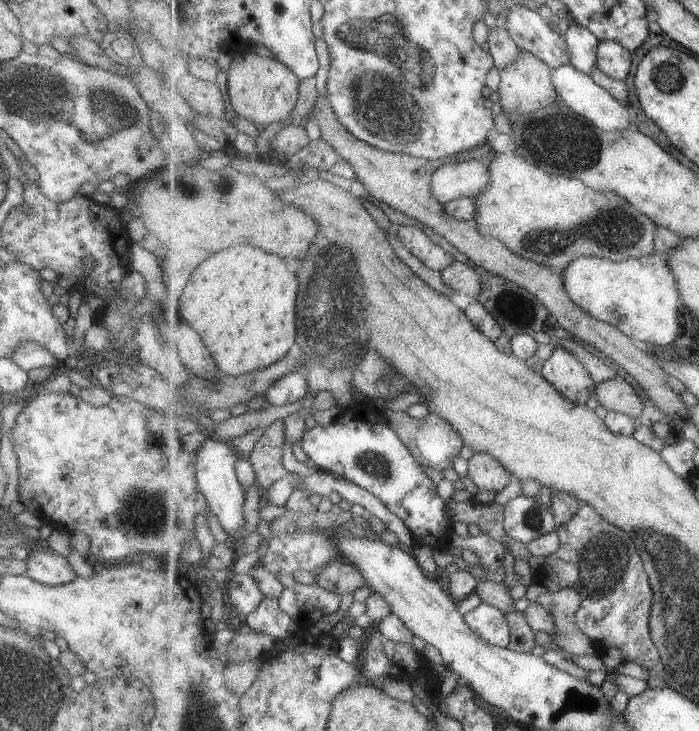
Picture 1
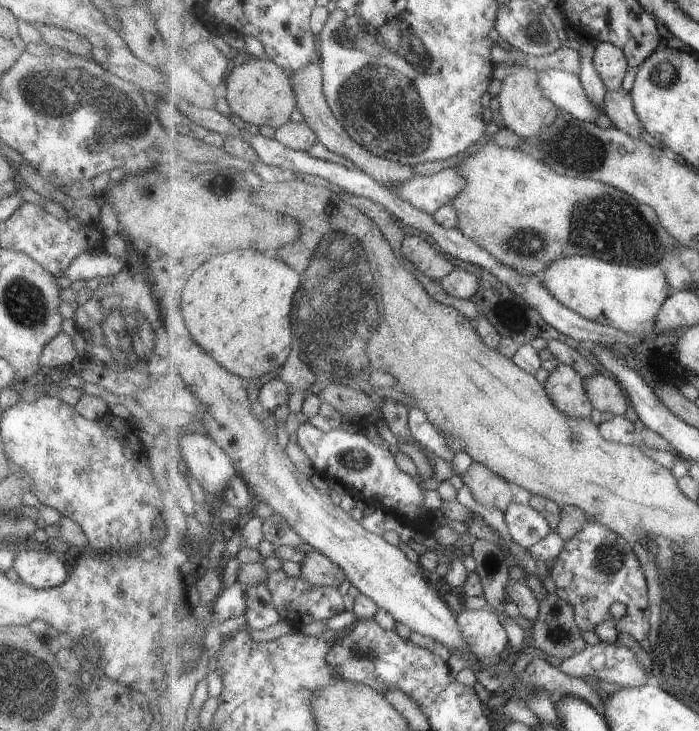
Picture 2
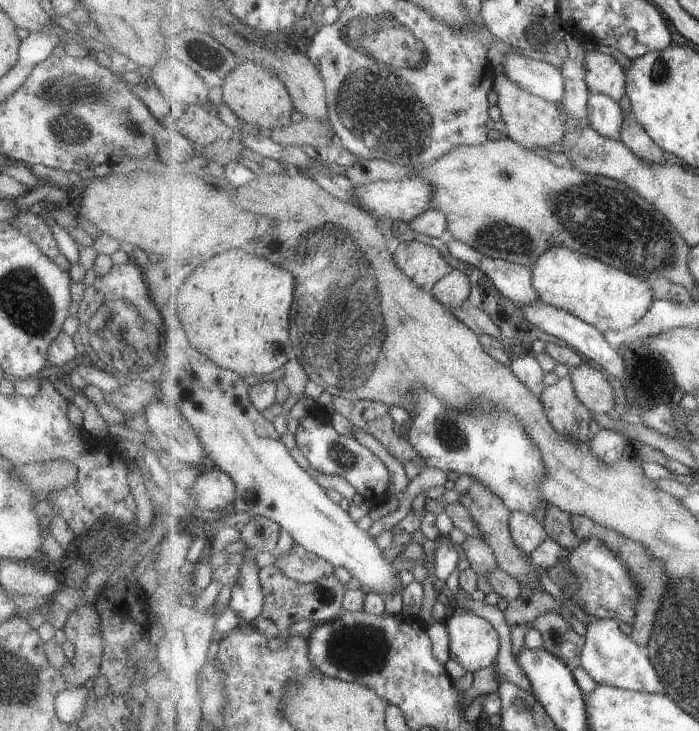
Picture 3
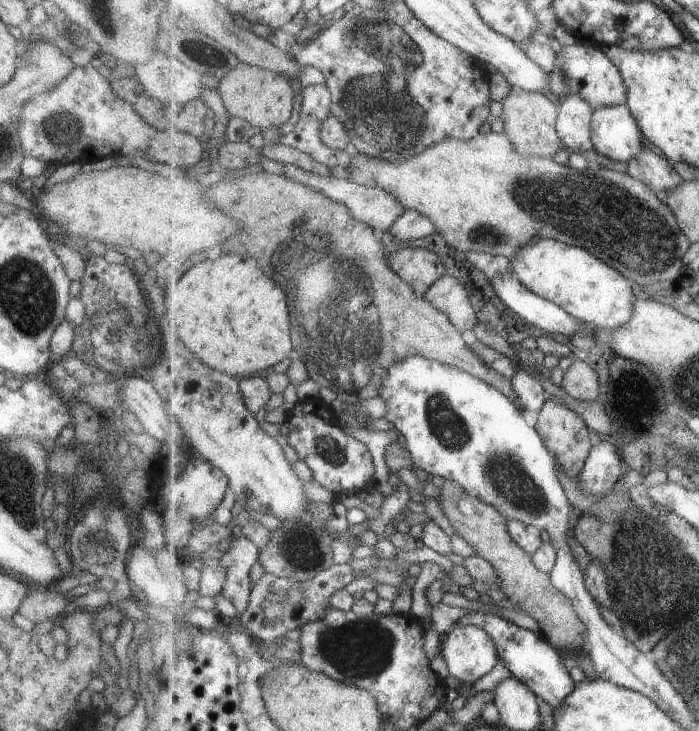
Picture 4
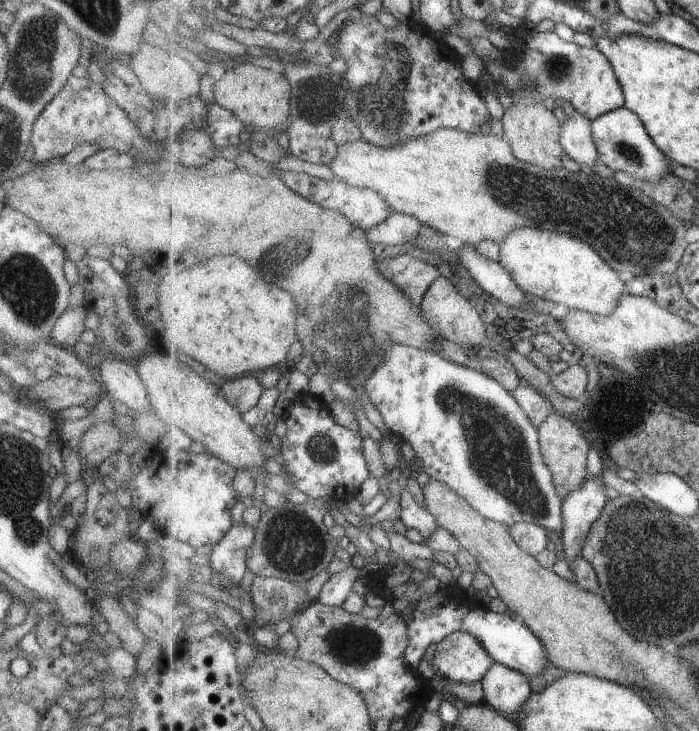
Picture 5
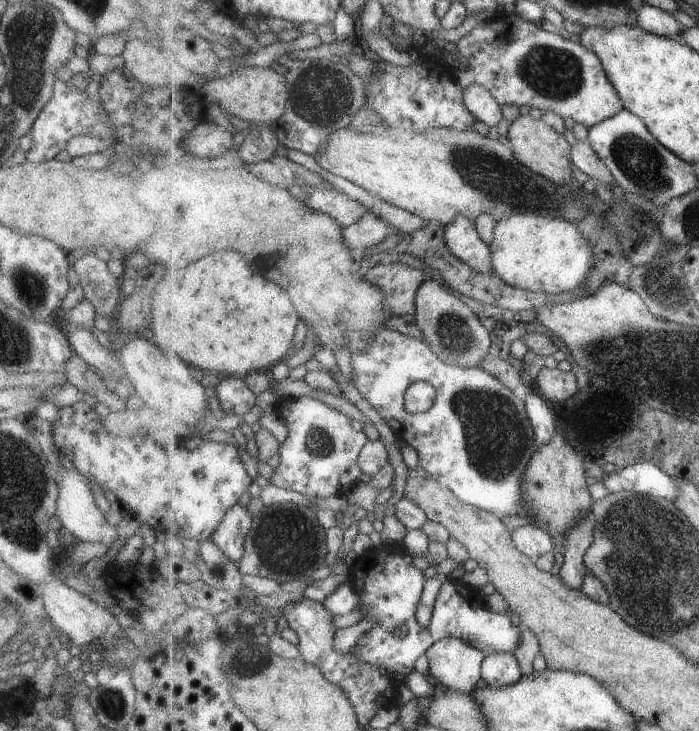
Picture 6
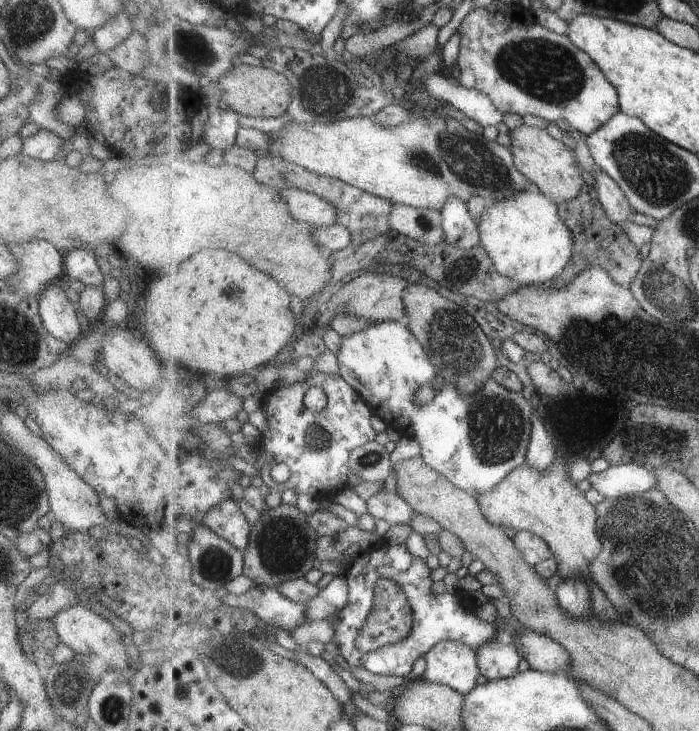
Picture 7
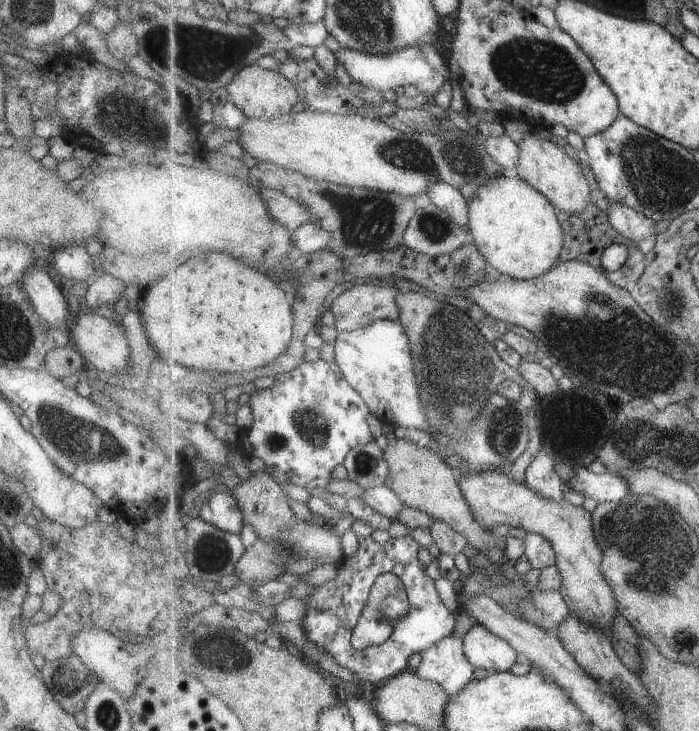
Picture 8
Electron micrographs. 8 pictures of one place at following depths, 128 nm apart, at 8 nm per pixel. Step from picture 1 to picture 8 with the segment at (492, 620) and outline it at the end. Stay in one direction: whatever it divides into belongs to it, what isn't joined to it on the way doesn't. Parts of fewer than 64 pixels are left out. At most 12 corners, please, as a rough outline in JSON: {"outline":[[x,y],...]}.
{"outline":[[445,636],[415,672],[450,696],[473,680],[462,637]]}

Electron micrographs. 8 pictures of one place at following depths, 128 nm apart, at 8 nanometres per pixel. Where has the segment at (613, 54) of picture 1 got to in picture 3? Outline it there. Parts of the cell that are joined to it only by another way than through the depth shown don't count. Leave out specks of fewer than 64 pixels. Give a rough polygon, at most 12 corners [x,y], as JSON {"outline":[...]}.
{"outline":[[581,55],[590,92],[621,100],[626,74],[615,56]]}

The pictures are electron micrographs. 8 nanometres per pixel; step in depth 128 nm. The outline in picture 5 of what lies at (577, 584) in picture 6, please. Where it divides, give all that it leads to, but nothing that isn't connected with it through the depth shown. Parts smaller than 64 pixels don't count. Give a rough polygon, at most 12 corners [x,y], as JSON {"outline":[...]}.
{"outline":[[603,474],[587,476],[563,506],[567,563],[579,560],[609,500]]}

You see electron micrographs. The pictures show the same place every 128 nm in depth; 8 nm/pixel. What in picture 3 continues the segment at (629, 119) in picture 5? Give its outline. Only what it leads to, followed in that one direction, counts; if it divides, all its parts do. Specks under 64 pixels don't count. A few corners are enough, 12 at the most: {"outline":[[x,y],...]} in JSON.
{"outline":[[589,93],[590,127],[621,141],[625,112],[607,94]]}

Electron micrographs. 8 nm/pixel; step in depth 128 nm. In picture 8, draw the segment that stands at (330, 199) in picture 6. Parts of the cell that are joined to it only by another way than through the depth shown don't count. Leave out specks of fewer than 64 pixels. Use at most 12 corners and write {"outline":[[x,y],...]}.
{"outline":[[273,189],[259,194],[269,214],[294,231],[313,218],[307,204]]}

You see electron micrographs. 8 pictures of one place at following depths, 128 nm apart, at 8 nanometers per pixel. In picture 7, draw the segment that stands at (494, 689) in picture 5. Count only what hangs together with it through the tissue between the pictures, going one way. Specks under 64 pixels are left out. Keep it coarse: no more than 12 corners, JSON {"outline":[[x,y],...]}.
{"outline":[[497,640],[477,649],[488,679],[517,673],[521,654]]}

